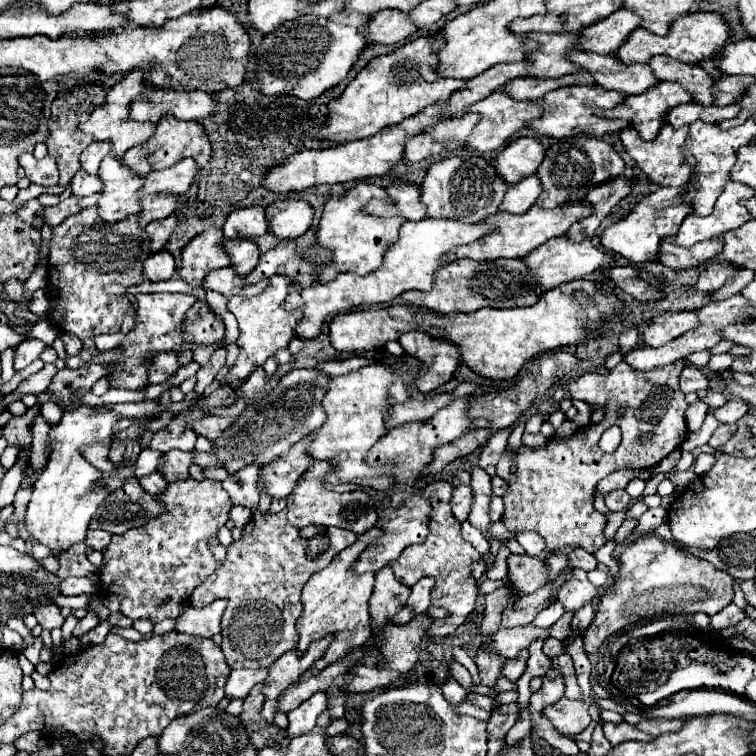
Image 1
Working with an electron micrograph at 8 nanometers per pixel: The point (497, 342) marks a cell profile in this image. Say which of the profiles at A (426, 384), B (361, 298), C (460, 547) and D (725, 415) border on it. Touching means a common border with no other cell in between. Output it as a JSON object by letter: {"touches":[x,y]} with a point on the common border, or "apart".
{"A":{"touches":[436,338]},"B":{"touches":[352,309]},"C":"apart","D":"apart"}

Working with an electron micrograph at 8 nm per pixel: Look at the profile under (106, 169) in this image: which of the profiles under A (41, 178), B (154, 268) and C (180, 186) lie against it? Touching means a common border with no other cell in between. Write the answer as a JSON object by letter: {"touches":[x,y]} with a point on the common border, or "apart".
{"A":"apart","B":"apart","C":{"touches":[140,188]}}

